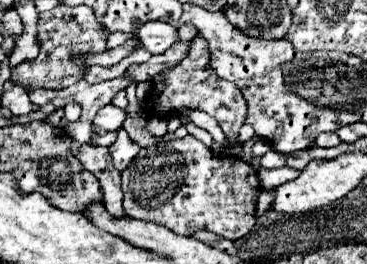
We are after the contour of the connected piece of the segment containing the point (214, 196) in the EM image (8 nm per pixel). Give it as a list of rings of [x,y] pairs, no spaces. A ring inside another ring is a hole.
[[[185,136],[135,158],[123,172],[123,192],[123,208],[131,218],[155,222],[179,236],[191,236],[205,228],[227,240],[239,240],[255,226],[253,214],[261,186],[257,170],[245,160],[219,158],[197,138]]]

